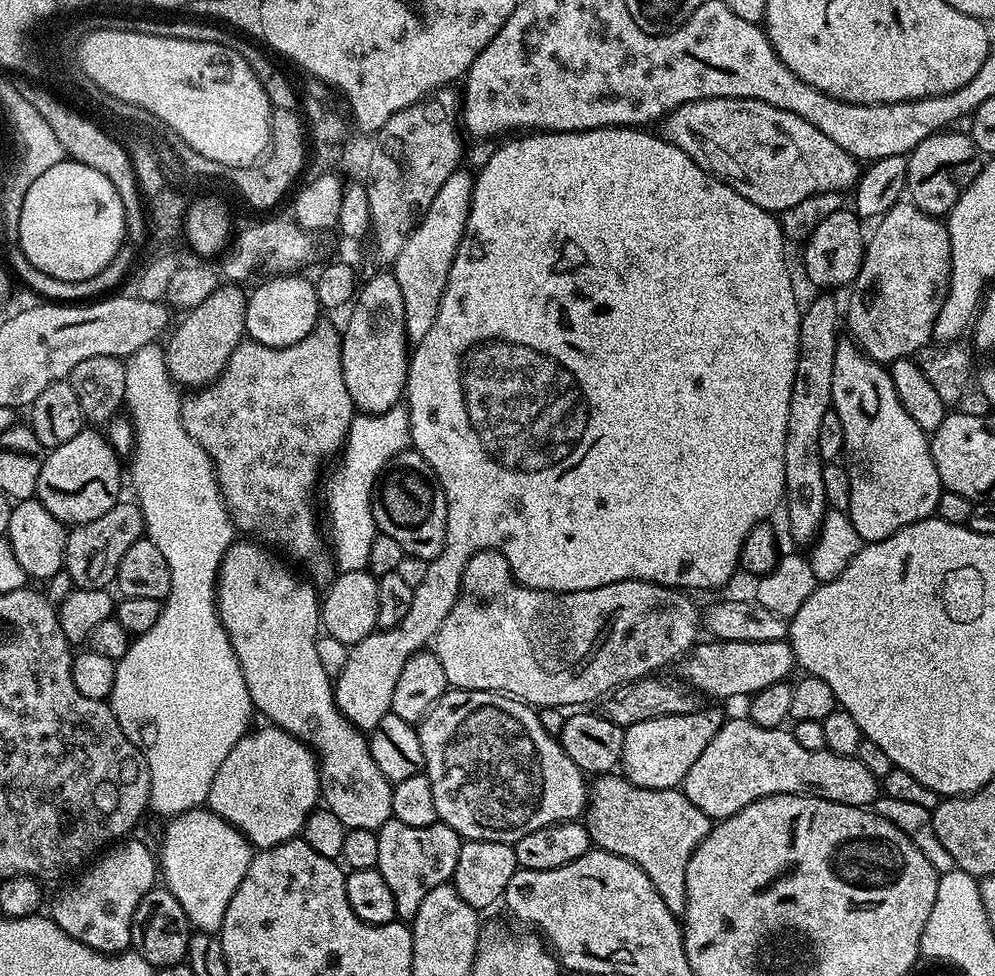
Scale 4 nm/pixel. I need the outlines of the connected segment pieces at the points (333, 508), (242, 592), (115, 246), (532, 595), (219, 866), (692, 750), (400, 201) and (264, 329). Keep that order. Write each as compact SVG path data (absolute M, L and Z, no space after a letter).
M403 403L377 416L353 415L338 456L340 465L333 470L328 481L323 481L324 500L328 503L328 516L332 519L328 524L327 535L330 537L330 551L335 567L340 572L362 572L367 569L370 545L378 534L372 513L372 492L388 461L405 451L409 444L410 418Z
M245 540L246 542L235 541L228 548L220 563L219 574L216 581L216 612L220 615L222 626L226 630L226 634L230 638L230 642L234 646L234 654L238 658L238 666L242 666L242 678L246 678L246 690L252 699L253 709L257 713L260 712L265 716L269 725L281 728L283 732L288 732L296 739L308 745L318 757L320 765L320 794L322 797L323 807L330 809L338 822L342 822L345 829L361 828L362 830L379 830L387 821L393 819L392 814L392 789L394 787L392 781L386 779L382 774L382 770L378 770L378 766L374 763L374 758L370 754L370 746L368 745L368 737L360 729L353 726L349 720L344 717L338 710L336 705L336 693L334 691L334 680L324 669L324 660L320 657L320 648L316 645L316 635L321 635L322 625L320 623L320 605L321 597L316 596L316 592L311 588L313 585L307 579L300 580L292 571L288 570L269 549L264 550L263 545L259 543Z
M64 159L35 178L18 204L20 210L20 248L38 270L52 279L82 282L106 269L111 260L125 247L127 230L122 198L105 175L82 162Z
M495 548L482 550L468 559L460 586L463 595L446 622L442 622L434 641L436 657L442 662L442 670L446 670L449 685L479 692L503 692L537 710L595 705L613 690L640 677L651 677L667 664L675 665L695 649L696 635L702 632L701 609L696 609L687 591L645 580L614 582L577 592L523 588L513 580L506 558Z
M204 806L181 812L167 824L160 852L158 848L158 872L163 887L178 898L193 929L219 933L226 906L230 906L234 890L242 886L242 878L246 878L246 870L250 870L254 849L247 836Z
M704 710L650 718L649 721L635 723L624 729L620 759L623 775L634 786L642 786L650 790L680 788L690 766L694 766L702 750L706 750L710 738L718 734L721 723L722 716Z
M445 86L424 97L409 108L394 113L375 133L376 145L368 156L368 209L370 210L370 240L381 265L396 261L406 238L430 210L434 194L442 190L442 182L454 174L465 159L466 144L460 141L458 113L462 108L459 95Z
M281 274L257 284L260 285L250 292L246 306L244 330L247 339L262 346L281 348L294 346L294 342L302 342L302 338L306 338L316 329L322 309L315 283L309 277L307 280L304 274Z

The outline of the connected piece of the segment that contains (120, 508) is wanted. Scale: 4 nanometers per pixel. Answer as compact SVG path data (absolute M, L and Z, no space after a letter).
M117 502L113 508L106 510L106 514L102 514L102 518L77 524L68 532L63 569L68 572L75 587L107 589L115 581L122 554L126 554L126 550L130 550L130 546L134 546L134 542L145 535L140 505L135 502L124 503Z

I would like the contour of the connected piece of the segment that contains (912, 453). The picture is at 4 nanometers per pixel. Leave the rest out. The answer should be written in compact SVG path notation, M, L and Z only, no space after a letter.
M847 343L836 345L832 387L832 411L838 414L838 422L842 422L842 456L850 474L850 506L847 514L854 522L854 530L858 530L861 541L885 540L890 538L890 534L902 530L902 526L927 520L933 515L942 485L934 466L929 433L924 432L922 426L918 426L918 422L906 414L906 406L898 402L898 390L894 390L888 368L881 361L870 359L855 343Z

